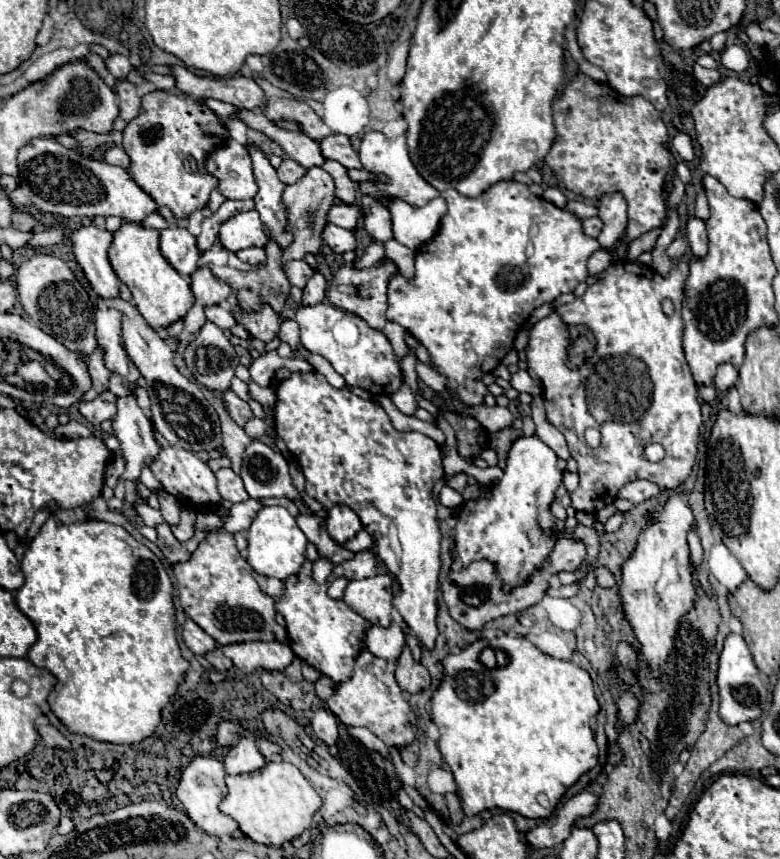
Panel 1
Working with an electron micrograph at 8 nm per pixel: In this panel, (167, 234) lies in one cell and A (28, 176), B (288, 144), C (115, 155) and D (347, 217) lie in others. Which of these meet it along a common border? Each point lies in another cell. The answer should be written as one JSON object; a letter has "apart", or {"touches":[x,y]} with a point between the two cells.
{"A":{"touches":[178,225]},"B":"apart","C":"apart","D":"apart"}

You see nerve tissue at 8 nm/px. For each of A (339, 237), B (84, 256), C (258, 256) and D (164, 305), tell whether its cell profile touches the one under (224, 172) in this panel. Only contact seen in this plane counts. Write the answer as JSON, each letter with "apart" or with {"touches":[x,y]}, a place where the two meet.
{"A":"apart","B":"apart","C":"apart","D":"apart"}

